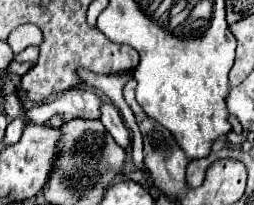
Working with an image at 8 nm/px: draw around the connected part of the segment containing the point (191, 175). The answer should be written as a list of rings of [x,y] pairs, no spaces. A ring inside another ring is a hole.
[[[192,160],[188,164],[188,170],[186,170],[186,180],[188,180],[188,186],[192,188],[199,187],[206,174],[206,160]]]

